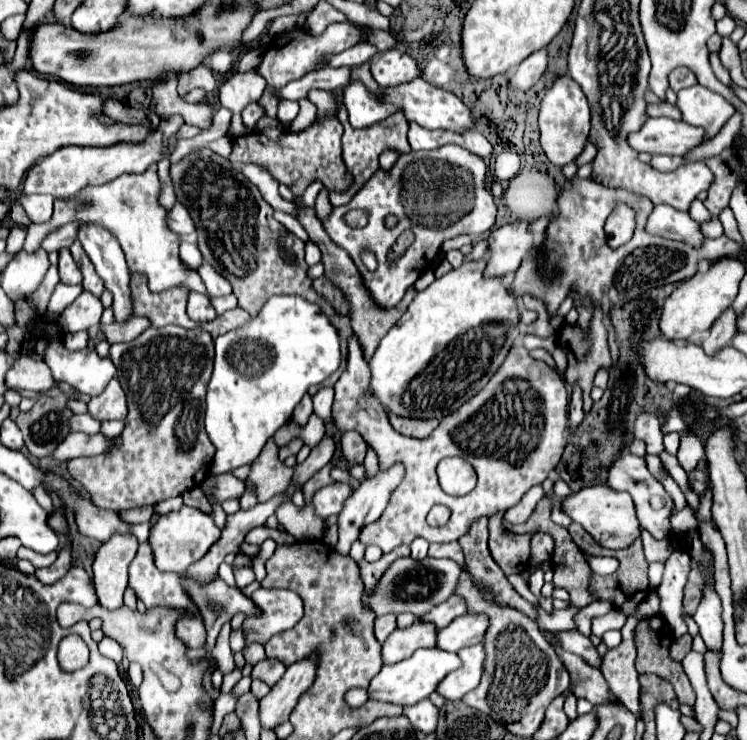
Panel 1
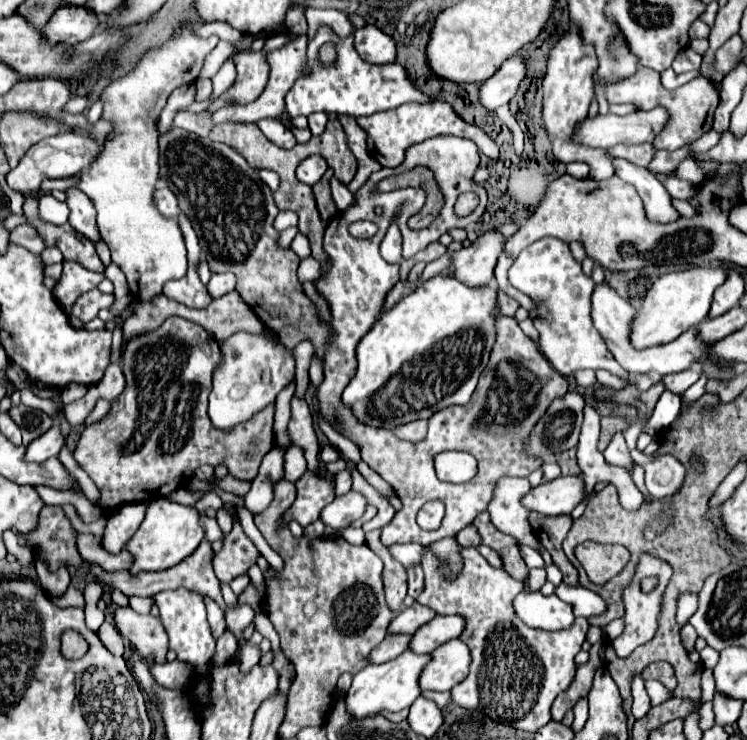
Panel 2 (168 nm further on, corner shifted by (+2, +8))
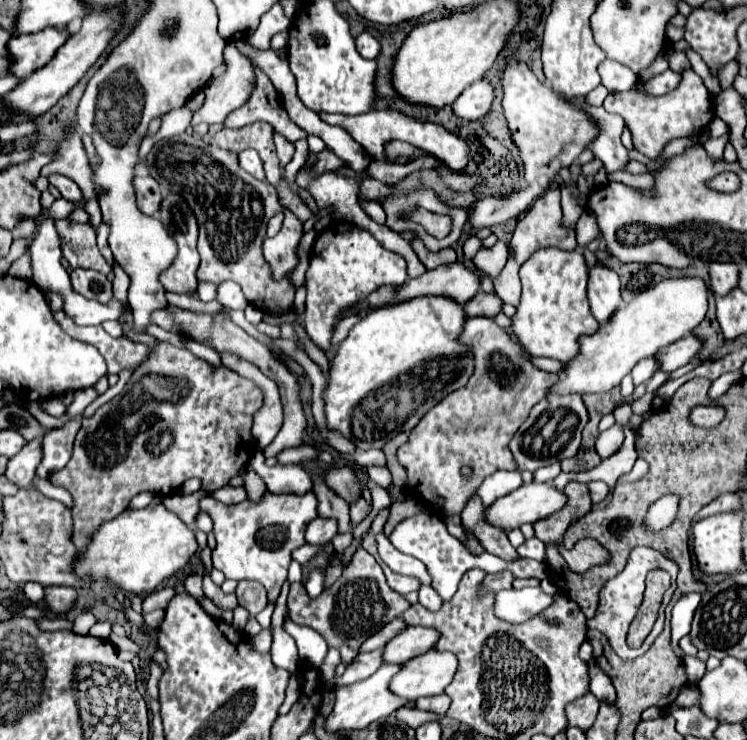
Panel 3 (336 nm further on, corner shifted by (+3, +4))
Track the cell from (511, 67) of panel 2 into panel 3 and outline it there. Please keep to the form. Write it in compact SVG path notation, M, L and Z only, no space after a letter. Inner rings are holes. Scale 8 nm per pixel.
M481 79L473 85L469 85L451 105L453 109L453 115L459 117L459 119L465 119L465 121L477 121L481 119L489 107L491 107L491 101L493 101L493 87Z

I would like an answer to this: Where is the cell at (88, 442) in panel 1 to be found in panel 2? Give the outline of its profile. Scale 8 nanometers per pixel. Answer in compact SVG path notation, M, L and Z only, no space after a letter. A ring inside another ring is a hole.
M54 425L50 431L46 431L46 435L38 437L34 443L28 445L26 449L26 459L42 463L50 457L56 457L60 453L60 449L66 445L66 435L60 431L58 425Z

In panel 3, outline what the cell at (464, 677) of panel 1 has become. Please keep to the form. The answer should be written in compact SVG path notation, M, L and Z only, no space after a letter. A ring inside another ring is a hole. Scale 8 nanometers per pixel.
M427 651L401 665L401 671L393 675L389 691L407 701L417 701L419 697L439 695L451 683L457 669L457 657L451 653Z

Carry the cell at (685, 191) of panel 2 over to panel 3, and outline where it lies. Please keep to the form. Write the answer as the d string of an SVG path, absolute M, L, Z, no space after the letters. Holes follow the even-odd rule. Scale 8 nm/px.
M616 171L608 173L608 180L622 182L640 189L651 189L654 186L654 176L651 173L636 175L629 172Z

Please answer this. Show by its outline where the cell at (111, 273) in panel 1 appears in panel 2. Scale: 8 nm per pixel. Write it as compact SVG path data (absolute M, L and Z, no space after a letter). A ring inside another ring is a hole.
M72 187L66 191L68 195L68 209L70 209L70 223L72 227L82 233L86 239L90 239L92 243L100 243L102 235L96 223L96 207L92 203L92 199L88 195L84 195L82 191L74 191Z

